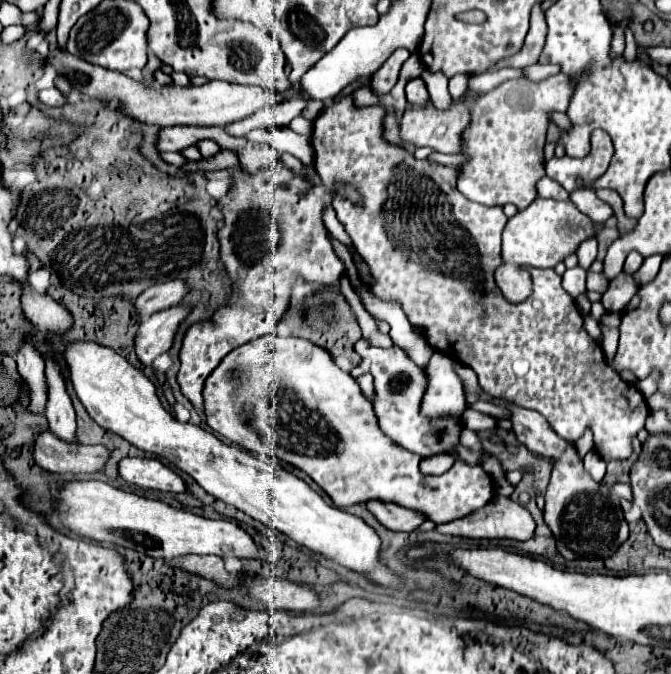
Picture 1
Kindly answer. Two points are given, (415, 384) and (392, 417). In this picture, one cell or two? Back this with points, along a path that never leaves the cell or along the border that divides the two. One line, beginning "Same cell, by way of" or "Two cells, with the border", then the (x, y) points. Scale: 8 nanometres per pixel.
Same cell, by way of (400, 417)

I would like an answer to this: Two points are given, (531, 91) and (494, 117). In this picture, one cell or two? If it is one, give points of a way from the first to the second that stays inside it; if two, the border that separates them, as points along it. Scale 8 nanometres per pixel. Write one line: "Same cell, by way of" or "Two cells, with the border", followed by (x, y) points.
Same cell, by way of (513, 110)

